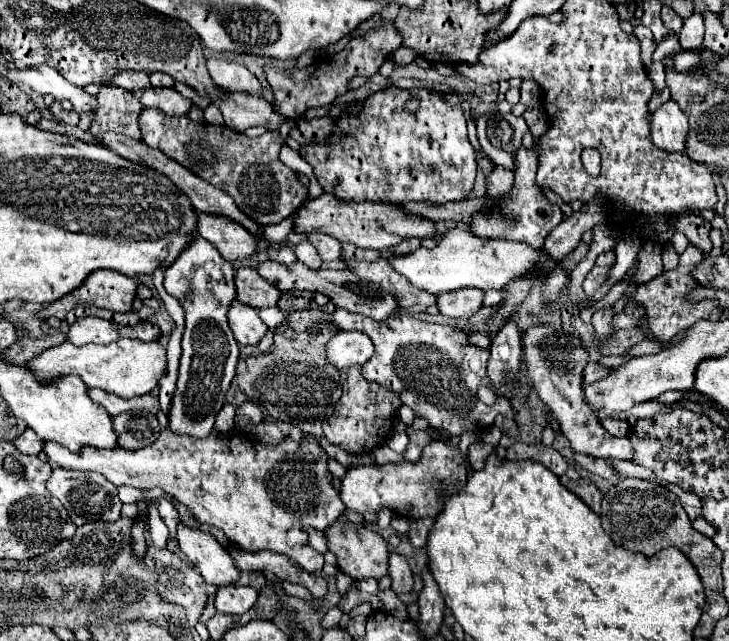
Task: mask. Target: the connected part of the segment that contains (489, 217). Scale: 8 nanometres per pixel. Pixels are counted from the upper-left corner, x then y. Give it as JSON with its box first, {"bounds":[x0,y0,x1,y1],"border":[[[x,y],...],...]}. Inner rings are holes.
{"bounds":[472,139,562,247],"border":[[[538,139],[534,141],[532,149],[522,147],[516,153],[516,183],[514,183],[514,193],[510,199],[498,199],[500,207],[496,211],[486,213],[486,215],[476,215],[472,223],[472,233],[486,237],[486,239],[510,239],[510,241],[522,241],[528,243],[530,247],[542,247],[546,235],[562,223],[562,211],[560,207],[552,205],[548,199],[544,199],[540,187],[536,185],[536,167],[538,167]]]}

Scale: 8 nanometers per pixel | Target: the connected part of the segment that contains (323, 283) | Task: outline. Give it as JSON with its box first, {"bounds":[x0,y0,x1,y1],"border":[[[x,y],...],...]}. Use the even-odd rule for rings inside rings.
{"bounds":[258,261,398,321],"border":[[[266,261],[264,265],[258,267],[258,273],[270,281],[272,285],[276,285],[282,293],[284,291],[292,291],[292,289],[306,289],[306,291],[320,291],[324,295],[330,297],[330,301],[346,311],[352,313],[360,313],[366,315],[370,319],[376,321],[384,321],[388,317],[394,317],[398,313],[398,299],[394,299],[394,295],[390,295],[390,291],[382,291],[380,287],[374,287],[362,279],[358,279],[358,275],[354,275],[352,271],[344,269],[344,271],[334,271],[328,267],[320,267],[320,269],[310,269],[304,263],[296,261],[294,265],[280,265],[276,261]]]}

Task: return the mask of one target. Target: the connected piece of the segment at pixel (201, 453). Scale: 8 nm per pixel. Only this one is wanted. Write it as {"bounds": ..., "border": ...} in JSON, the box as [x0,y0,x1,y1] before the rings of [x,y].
{"bounds":[44,427,344,573],"border":[[[168,427],[162,429],[160,437],[142,449],[126,451],[126,449],[92,449],[84,447],[84,451],[72,453],[58,443],[46,443],[44,447],[48,459],[64,469],[80,469],[80,471],[98,471],[116,487],[130,485],[138,489],[154,489],[160,487],[164,495],[176,499],[186,505],[196,521],[214,525],[226,533],[226,537],[244,551],[262,551],[270,549],[282,555],[288,555],[300,567],[310,573],[320,573],[325,561],[322,553],[310,547],[308,529],[326,529],[344,511],[344,503],[340,501],[336,489],[332,487],[332,473],[328,469],[328,455],[320,447],[316,435],[302,435],[300,441],[284,437],[278,445],[262,445],[258,439],[248,433],[220,433],[214,429],[206,439],[194,439],[190,435],[178,435]]]}

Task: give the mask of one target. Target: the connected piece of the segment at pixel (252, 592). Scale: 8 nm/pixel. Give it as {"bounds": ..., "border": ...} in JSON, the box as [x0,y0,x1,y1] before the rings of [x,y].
{"bounds":[214,585,258,615],"border":[[[226,585],[218,587],[214,607],[218,613],[228,613],[228,615],[242,615],[246,613],[254,601],[257,600],[258,591],[252,585]]]}

